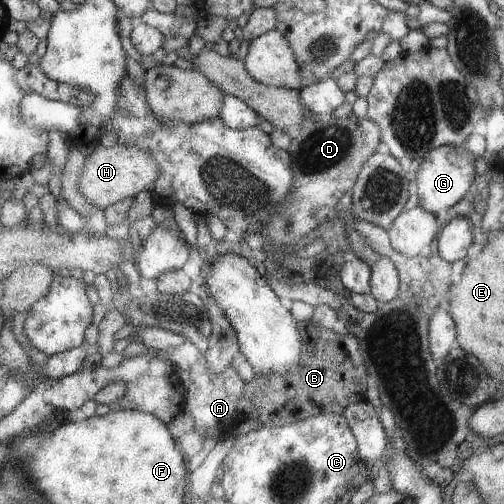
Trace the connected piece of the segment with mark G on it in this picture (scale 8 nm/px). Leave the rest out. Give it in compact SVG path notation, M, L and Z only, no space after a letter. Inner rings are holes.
M445 145L432 150L423 161L416 173L418 205L427 212L438 215L441 211L448 211L465 198L473 186L476 175L476 160L465 145Z

